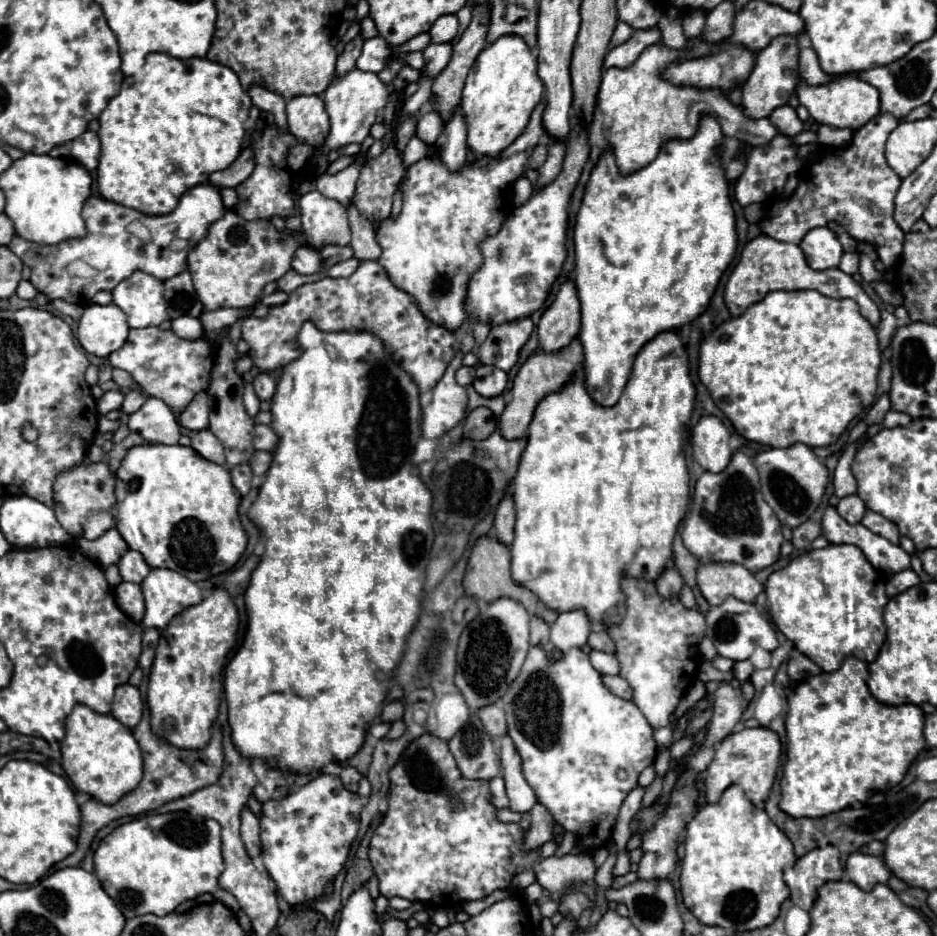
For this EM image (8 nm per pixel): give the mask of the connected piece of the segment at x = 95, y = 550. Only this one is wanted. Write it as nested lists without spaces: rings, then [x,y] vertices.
[[[110,528],[108,532],[104,532],[96,540],[78,538],[76,546],[86,558],[94,560],[100,568],[108,568],[112,564],[118,564],[118,560],[128,550],[128,544],[122,540],[122,536],[118,534],[116,528]]]

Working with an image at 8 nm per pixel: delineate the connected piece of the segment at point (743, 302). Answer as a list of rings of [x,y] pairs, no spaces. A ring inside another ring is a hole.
[[[758,236],[754,240],[750,240],[742,254],[740,254],[740,262],[736,264],[736,268],[732,270],[728,282],[726,282],[726,290],[724,290],[724,300],[726,306],[730,310],[730,314],[734,318],[742,316],[742,312],[760,302],[768,292],[774,290],[818,290],[824,296],[830,298],[852,298],[858,306],[860,306],[860,314],[876,328],[880,324],[880,310],[878,306],[866,296],[866,292],[862,290],[862,286],[848,274],[844,274],[838,268],[832,270],[824,270],[824,272],[816,272],[812,270],[806,260],[804,254],[798,246],[794,244],[786,244],[786,242],[778,242],[770,236]]]

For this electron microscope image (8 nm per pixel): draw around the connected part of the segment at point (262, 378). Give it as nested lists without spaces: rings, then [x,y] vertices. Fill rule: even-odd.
[[[260,374],[254,378],[254,390],[256,390],[256,396],[260,400],[272,400],[274,392],[276,392],[276,382],[270,374]]]

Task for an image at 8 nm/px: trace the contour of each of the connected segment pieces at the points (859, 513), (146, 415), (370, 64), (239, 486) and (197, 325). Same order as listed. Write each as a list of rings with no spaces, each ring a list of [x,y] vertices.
[[[852,494],[852,496],[842,498],[842,500],[838,502],[836,510],[838,510],[838,514],[840,514],[846,522],[858,524],[858,522],[864,518],[864,514],[866,514],[866,504],[864,504],[856,494]]]
[[[148,398],[138,412],[130,414],[128,426],[150,444],[178,444],[180,438],[176,416],[158,398]]]
[[[374,36],[364,42],[356,68],[378,74],[390,60],[392,60],[392,44],[386,44],[386,40],[382,40],[382,36]]]
[[[240,464],[240,466],[236,466],[234,470],[232,470],[232,484],[234,484],[234,488],[242,494],[242,496],[246,496],[248,492],[250,492],[250,486],[252,486],[252,468],[248,466],[248,464]]]
[[[181,316],[171,321],[171,329],[177,336],[184,339],[196,339],[204,333],[203,326],[199,319],[191,316]]]

